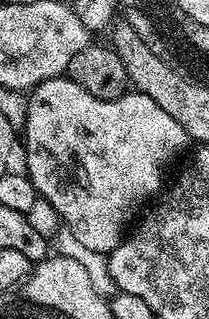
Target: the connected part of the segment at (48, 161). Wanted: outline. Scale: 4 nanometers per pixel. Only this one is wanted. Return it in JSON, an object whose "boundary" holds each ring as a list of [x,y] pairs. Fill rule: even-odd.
{"boundary":[[[65,75],[50,78],[29,90],[24,132],[24,172],[34,184],[39,198],[47,200],[55,208],[61,217],[61,224],[66,229],[70,228],[69,236],[84,243],[89,250],[103,255],[108,255],[127,236],[136,218],[147,208],[146,200],[158,188],[163,188],[166,168],[192,141],[184,127],[180,127],[180,123],[176,123],[176,119],[172,119],[160,103],[148,99],[148,95],[128,91],[115,101],[96,99],[96,95],[88,95],[84,87]]]}

